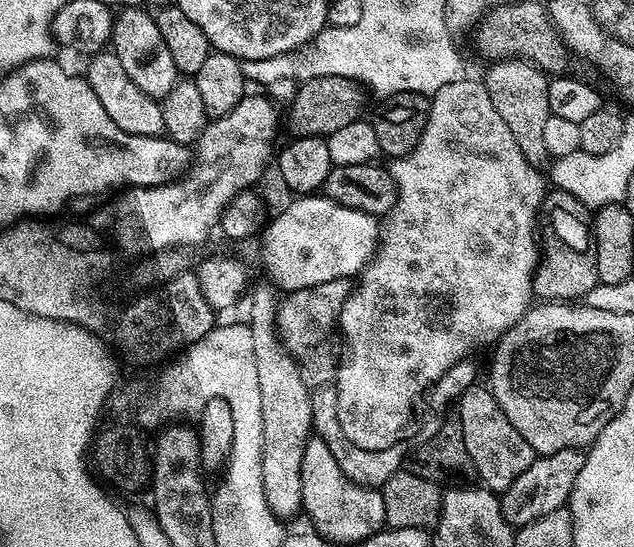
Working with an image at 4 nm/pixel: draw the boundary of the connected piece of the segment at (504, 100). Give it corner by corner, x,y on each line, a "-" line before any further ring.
518,62
496,67
500,68
492,69
484,82
489,97
492,98
492,104
499,111
500,118
503,118
509,130
512,131
512,136
516,139
516,144
528,163
539,170
545,169
546,162
548,164
550,160
545,143
545,123
552,116
548,106
549,79
538,68
523,66

